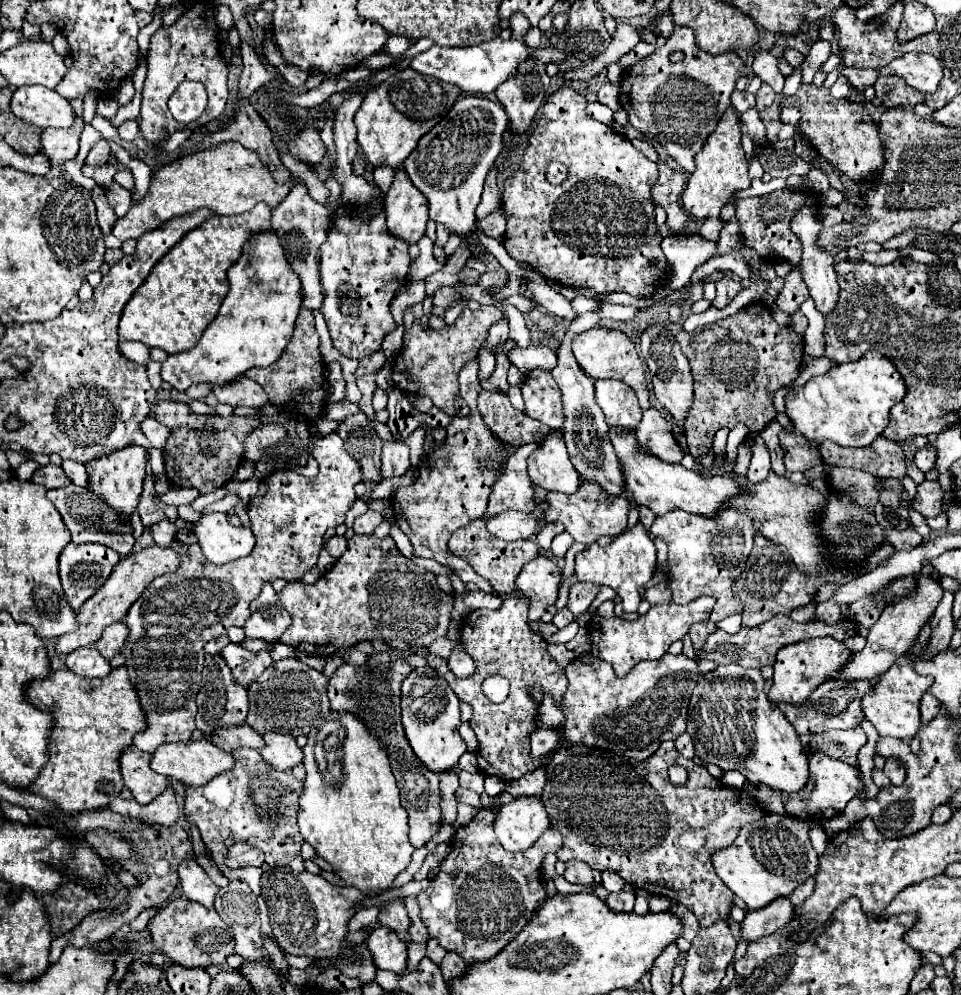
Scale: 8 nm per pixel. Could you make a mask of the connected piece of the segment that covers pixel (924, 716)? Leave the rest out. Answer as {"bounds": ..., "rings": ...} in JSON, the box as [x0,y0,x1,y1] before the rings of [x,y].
{"bounds":[920,692,940,724],"rings":[[[926,692],[920,700],[920,720],[922,720],[922,724],[936,718],[938,712],[940,712],[940,700],[936,700],[932,694]]]}

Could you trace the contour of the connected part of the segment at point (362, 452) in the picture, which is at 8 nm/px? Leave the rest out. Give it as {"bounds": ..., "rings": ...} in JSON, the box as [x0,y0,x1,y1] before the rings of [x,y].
{"bounds":[336,414,383,482],"rings":[[[354,414],[348,416],[336,430],[346,450],[352,454],[352,458],[362,468],[362,478],[368,482],[382,482],[380,476],[380,452],[382,452],[383,441],[378,438],[374,428],[370,428],[366,414]]]}

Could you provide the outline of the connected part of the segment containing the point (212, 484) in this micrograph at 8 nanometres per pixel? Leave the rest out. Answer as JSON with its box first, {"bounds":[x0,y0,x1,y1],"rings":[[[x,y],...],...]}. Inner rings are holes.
{"bounds":[156,400,260,494],"rings":[[[160,400],[156,404],[156,420],[172,430],[164,446],[164,464],[166,476],[176,486],[192,486],[198,488],[202,494],[212,492],[224,486],[236,472],[242,452],[244,452],[244,438],[252,428],[260,424],[260,420],[252,416],[204,416],[194,414],[188,404]]]}

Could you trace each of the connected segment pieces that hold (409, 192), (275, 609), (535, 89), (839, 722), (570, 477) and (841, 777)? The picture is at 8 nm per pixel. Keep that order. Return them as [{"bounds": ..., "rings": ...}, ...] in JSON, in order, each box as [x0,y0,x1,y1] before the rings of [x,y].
[{"bounds":[384,170,428,244],"rings":[[[396,170],[394,182],[386,192],[384,212],[388,230],[408,244],[418,242],[426,230],[428,200],[426,196],[420,196],[420,190],[412,186],[402,170]]]},{"bounds":[242,582,290,642],"rings":[[[272,582],[264,584],[260,596],[250,604],[250,618],[242,626],[246,638],[264,638],[268,642],[278,642],[282,632],[290,626],[290,616],[278,600],[278,592]]]},{"bounds":[496,60,550,132],"rings":[[[526,60],[504,84],[496,88],[498,100],[510,118],[510,128],[526,132],[536,116],[536,110],[544,102],[550,88],[550,76],[540,60]]]},{"bounds":[778,680,872,734],"rings":[[[830,680],[826,684],[820,684],[808,696],[808,704],[780,704],[778,708],[784,712],[784,716],[792,722],[798,734],[822,734],[828,730],[850,730],[860,724],[864,718],[860,708],[860,698],[872,690],[872,684],[868,680]]]},{"bounds":[528,432,580,494],"rings":[[[550,432],[536,452],[528,458],[528,474],[530,480],[548,490],[548,492],[564,492],[572,494],[578,490],[580,474],[576,468],[572,468],[572,462],[568,460],[568,452],[564,448],[562,432]]]},{"bounds":[780,752,864,824],"rings":[[[810,752],[808,766],[810,766],[810,778],[808,778],[810,782],[806,784],[806,788],[802,792],[792,792],[792,794],[780,792],[780,798],[784,802],[784,810],[788,816],[824,824],[832,816],[840,814],[846,808],[848,800],[852,800],[864,786],[858,778],[856,766],[850,766],[842,760],[834,760],[834,758],[826,756],[824,752]]]}]

